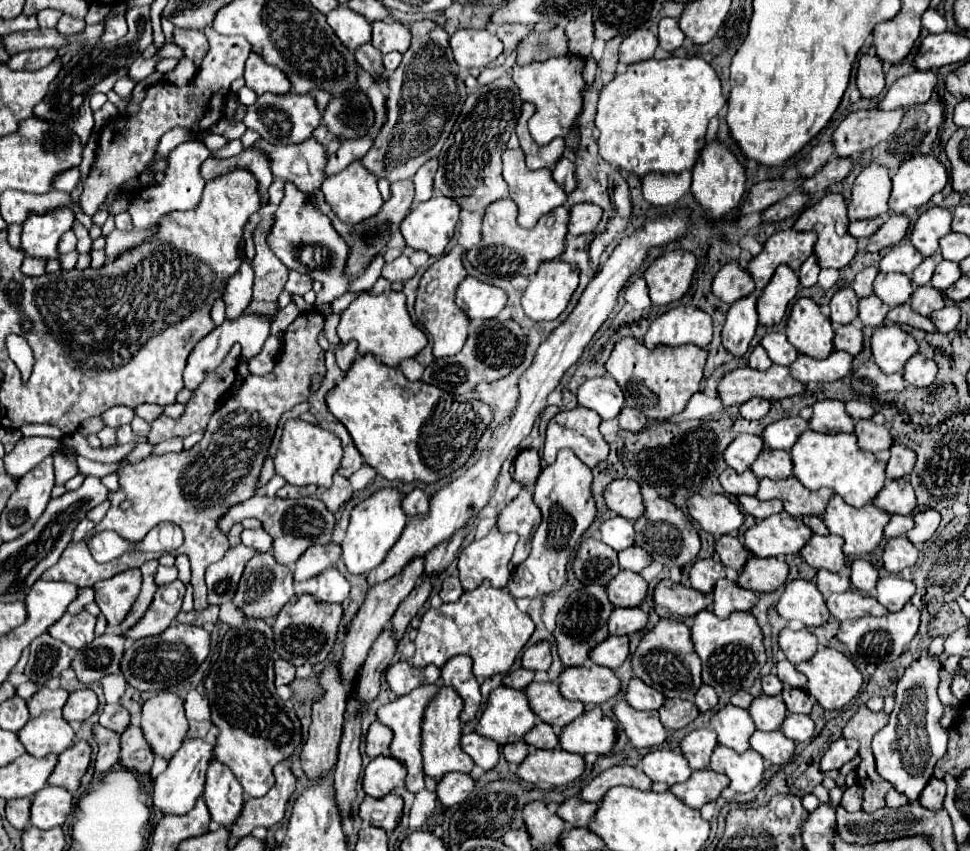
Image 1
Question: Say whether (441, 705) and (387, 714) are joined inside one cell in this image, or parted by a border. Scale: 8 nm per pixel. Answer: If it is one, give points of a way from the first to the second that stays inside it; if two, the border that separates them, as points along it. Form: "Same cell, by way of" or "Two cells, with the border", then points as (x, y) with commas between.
Two cells, with the border (425, 775), (422, 758), (422, 720), (425, 716), (426, 706), (429, 706), (430, 700), (434, 699), (434, 696), (438, 694), (443, 685)

